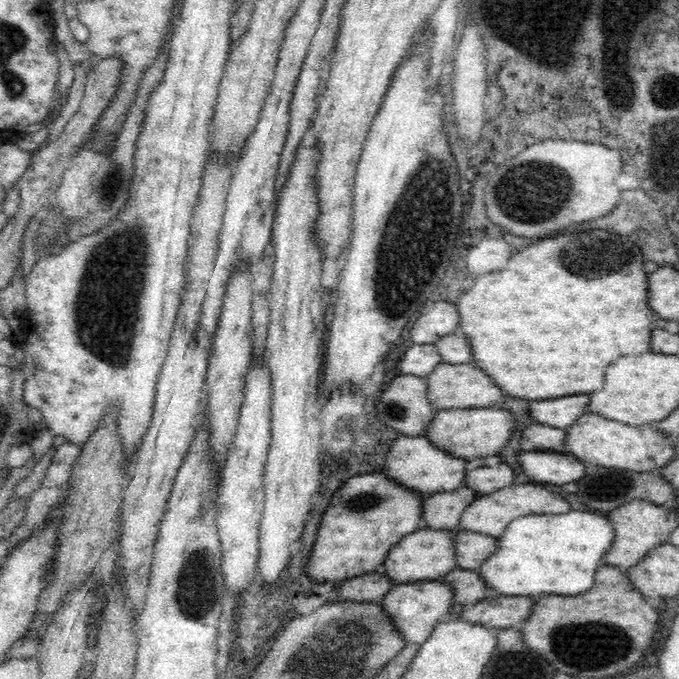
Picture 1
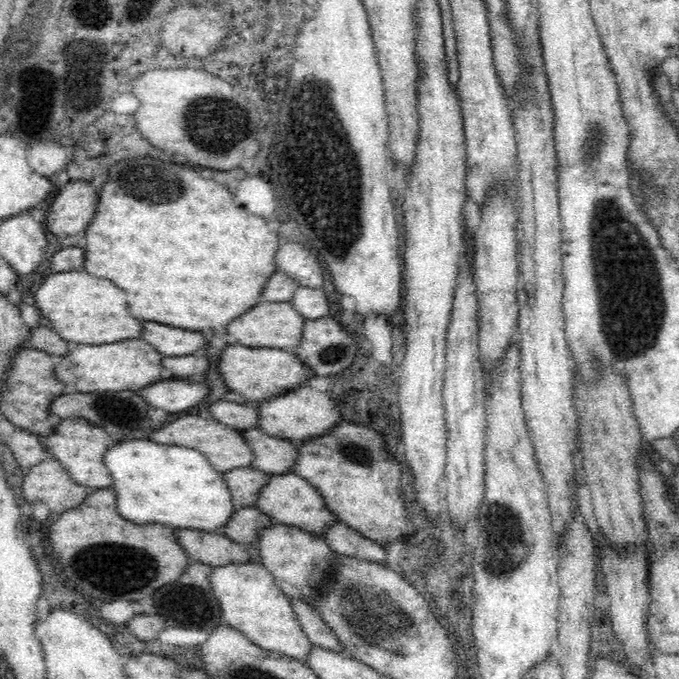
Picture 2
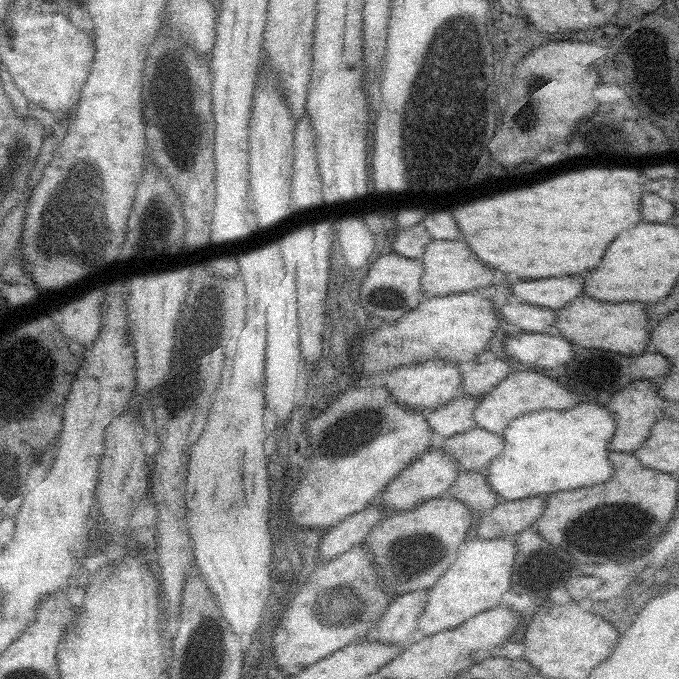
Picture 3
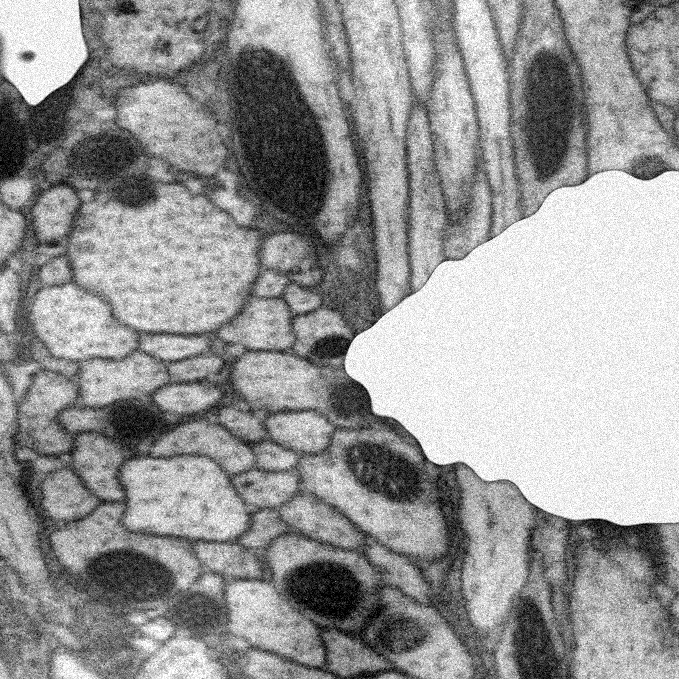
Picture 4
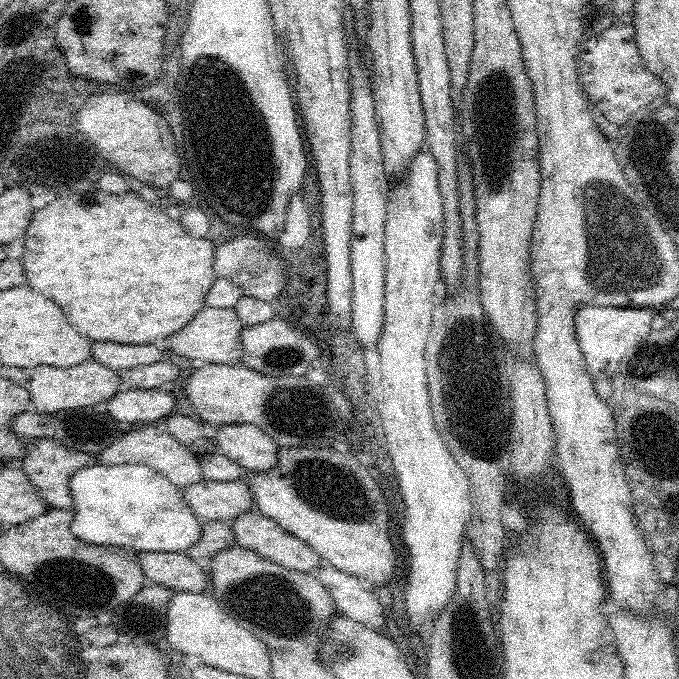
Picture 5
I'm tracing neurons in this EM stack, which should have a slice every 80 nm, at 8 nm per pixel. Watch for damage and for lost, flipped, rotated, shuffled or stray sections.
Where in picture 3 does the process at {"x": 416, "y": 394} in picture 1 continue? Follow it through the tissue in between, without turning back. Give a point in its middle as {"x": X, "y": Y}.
{"x": 394, "y": 285}

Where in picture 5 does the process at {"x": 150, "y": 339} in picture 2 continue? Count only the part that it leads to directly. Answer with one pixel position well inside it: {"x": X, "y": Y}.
{"x": 114, "y": 356}

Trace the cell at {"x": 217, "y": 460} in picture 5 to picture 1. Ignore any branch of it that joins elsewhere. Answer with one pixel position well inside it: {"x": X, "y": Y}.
{"x": 442, "y": 511}

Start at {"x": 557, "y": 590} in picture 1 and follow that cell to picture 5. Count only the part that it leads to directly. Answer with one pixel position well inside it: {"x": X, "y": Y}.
{"x": 133, "y": 506}

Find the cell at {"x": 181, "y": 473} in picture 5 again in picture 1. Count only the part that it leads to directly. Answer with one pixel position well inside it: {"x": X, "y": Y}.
{"x": 491, "y": 514}

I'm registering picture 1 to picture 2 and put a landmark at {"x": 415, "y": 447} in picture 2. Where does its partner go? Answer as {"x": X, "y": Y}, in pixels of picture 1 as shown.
{"x": 296, "y": 491}

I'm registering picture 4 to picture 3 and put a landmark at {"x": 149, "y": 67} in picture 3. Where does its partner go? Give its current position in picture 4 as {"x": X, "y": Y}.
{"x": 573, "y": 73}

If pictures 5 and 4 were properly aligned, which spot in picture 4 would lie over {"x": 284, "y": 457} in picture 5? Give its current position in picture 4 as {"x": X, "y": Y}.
{"x": 343, "y": 444}

